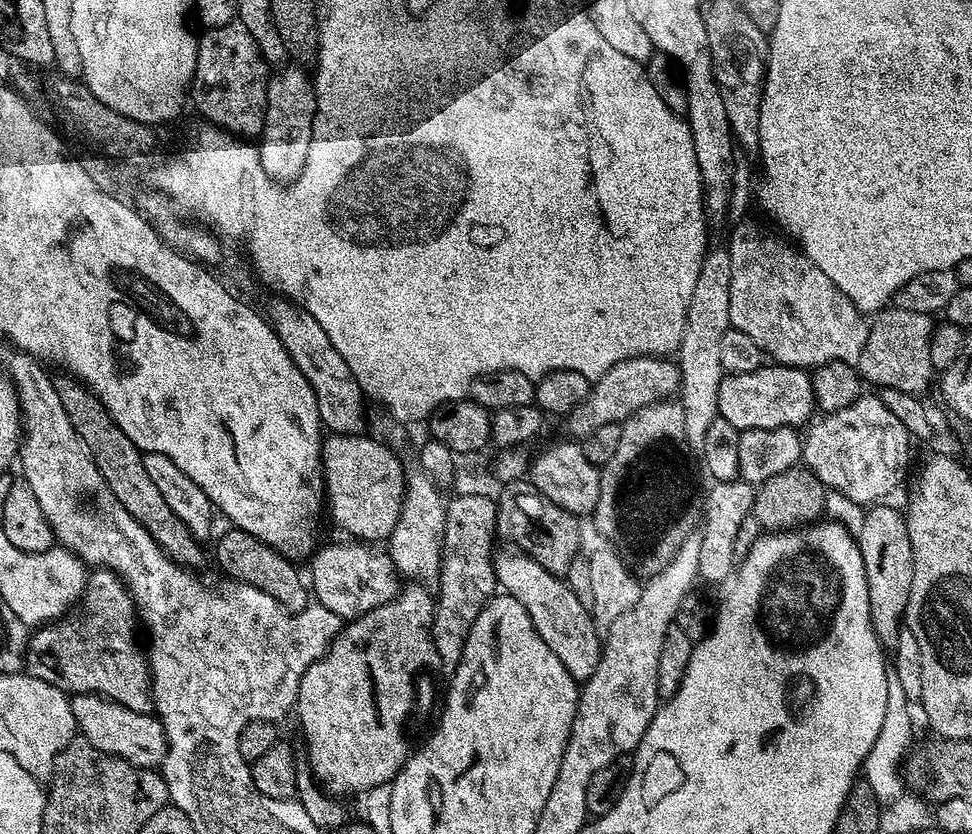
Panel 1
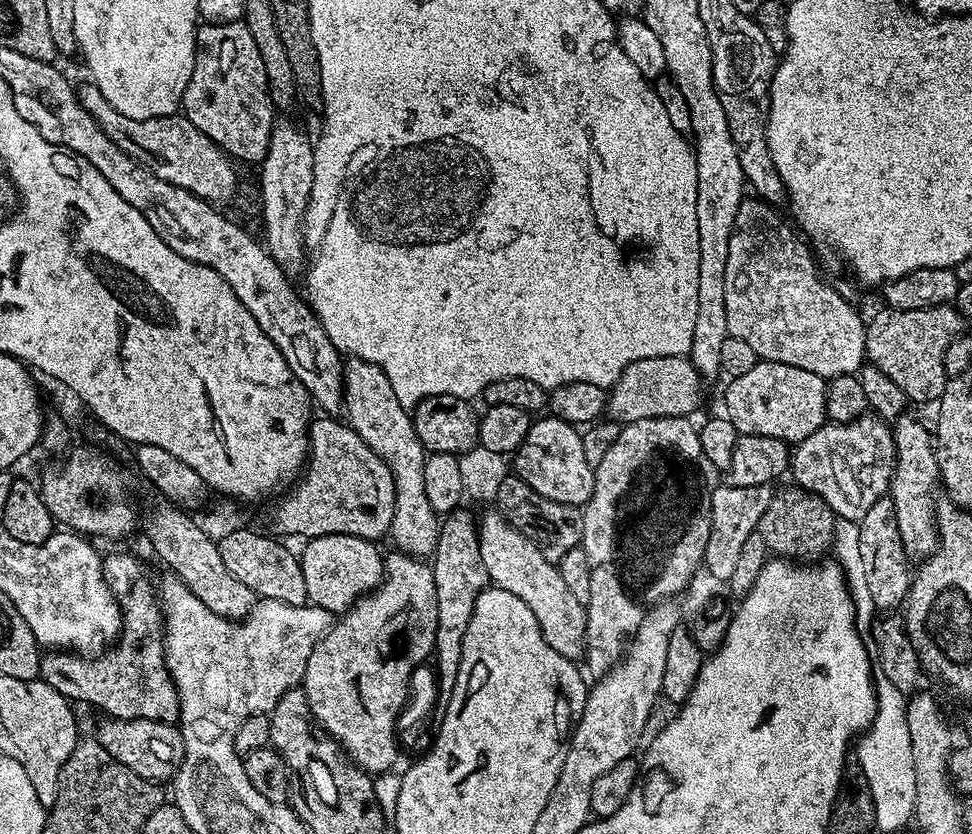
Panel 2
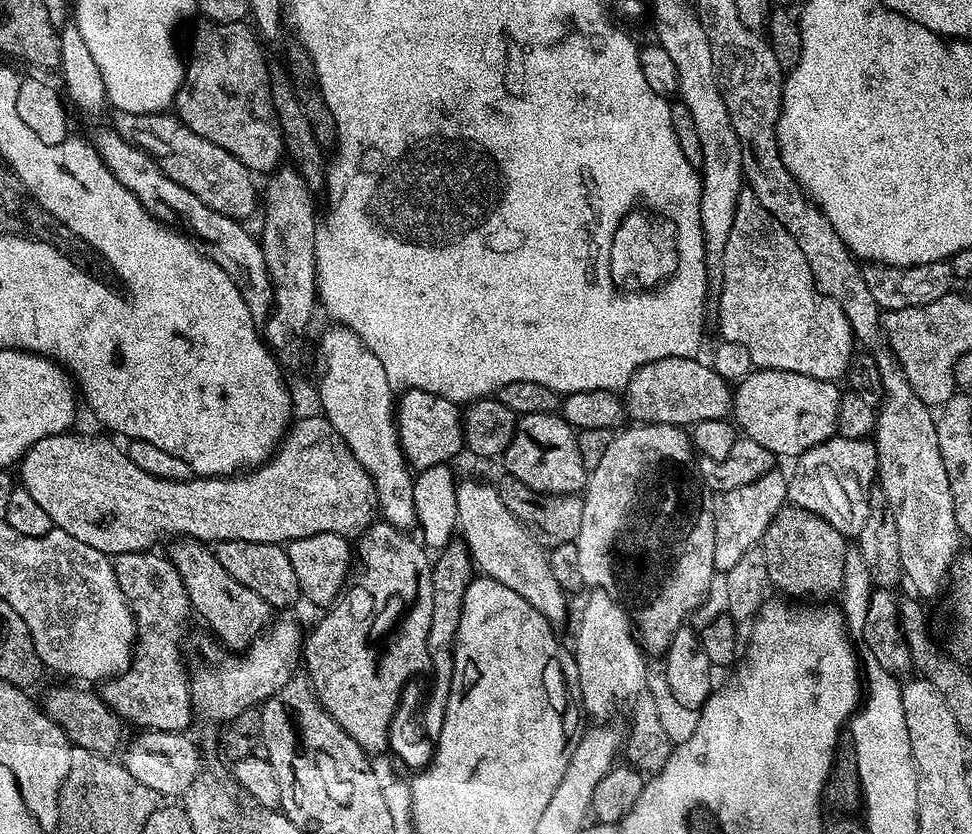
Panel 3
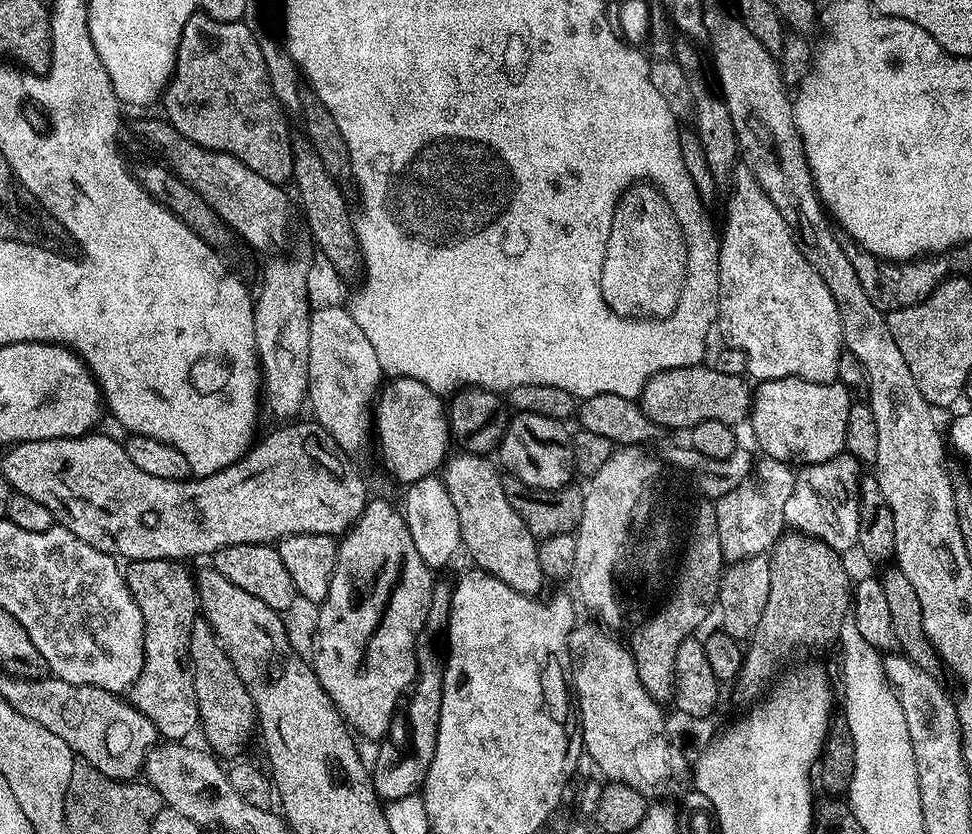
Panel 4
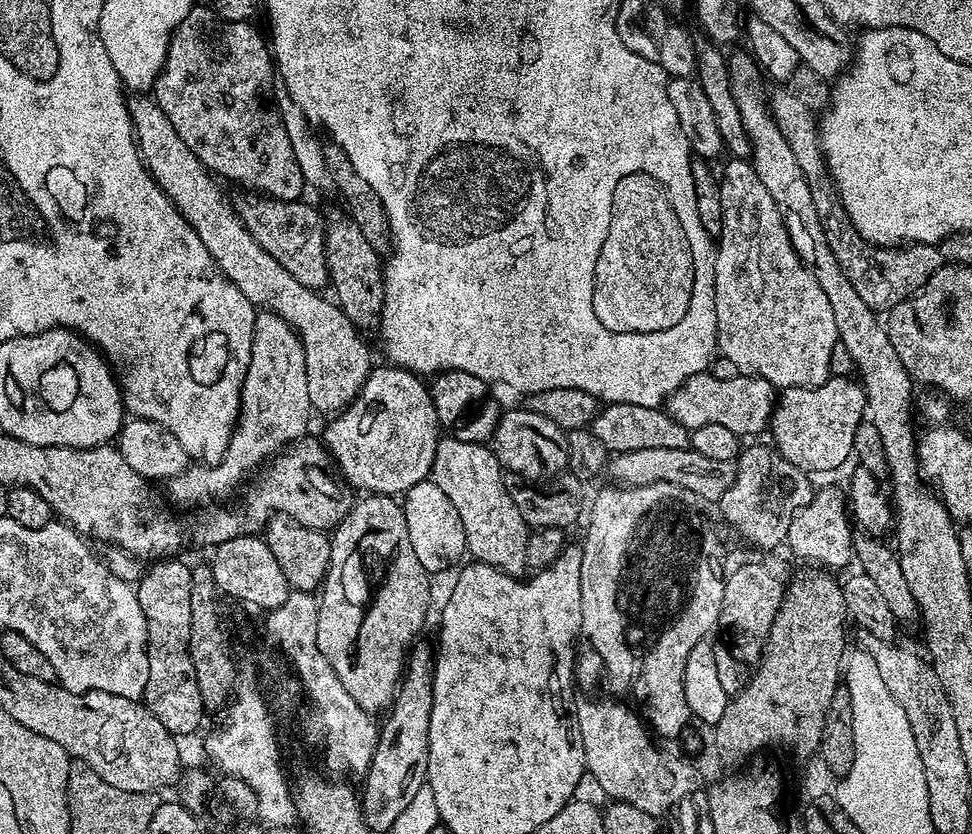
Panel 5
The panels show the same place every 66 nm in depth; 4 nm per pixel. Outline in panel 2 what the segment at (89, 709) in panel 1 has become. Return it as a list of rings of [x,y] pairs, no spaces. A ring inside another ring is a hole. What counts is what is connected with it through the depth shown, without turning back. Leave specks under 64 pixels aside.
[[[101,719],[100,729],[94,732],[94,738],[122,766],[134,770],[147,780],[157,782],[171,781],[180,769],[184,757],[184,743],[179,727],[175,723],[167,724],[161,720],[114,720]]]

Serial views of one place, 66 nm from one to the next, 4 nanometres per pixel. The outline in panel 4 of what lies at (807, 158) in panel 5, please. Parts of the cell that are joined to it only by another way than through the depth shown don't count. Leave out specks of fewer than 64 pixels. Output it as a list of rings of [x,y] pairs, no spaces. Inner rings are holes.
[[[845,243],[844,249],[850,258],[850,266],[854,266],[854,274],[858,274],[858,282],[862,282],[862,290],[866,290],[870,302],[874,302],[874,306],[878,306],[878,310],[885,314],[922,302],[950,275],[948,257],[944,254],[929,254],[923,258],[893,262],[870,254],[859,244]]]

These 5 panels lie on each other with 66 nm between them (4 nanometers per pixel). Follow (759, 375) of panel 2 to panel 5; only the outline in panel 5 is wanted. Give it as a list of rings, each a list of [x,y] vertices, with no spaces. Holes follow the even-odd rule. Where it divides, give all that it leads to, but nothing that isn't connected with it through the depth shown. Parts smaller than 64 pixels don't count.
[[[832,376],[822,386],[813,388],[786,388],[779,393],[776,407],[770,421],[771,443],[786,462],[798,466],[805,474],[812,472],[832,472],[853,459],[854,430],[866,419],[868,398],[864,395],[864,385],[852,378]]]

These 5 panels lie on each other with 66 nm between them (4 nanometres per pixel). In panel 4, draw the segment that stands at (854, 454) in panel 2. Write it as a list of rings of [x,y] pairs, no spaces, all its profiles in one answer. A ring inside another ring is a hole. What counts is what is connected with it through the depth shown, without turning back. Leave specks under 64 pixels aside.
[[[847,454],[835,456],[825,464],[810,464],[801,467],[796,472],[796,485],[792,491],[790,502],[786,502],[786,521],[795,531],[803,532],[806,536],[826,542],[837,550],[844,550],[847,544],[855,545],[858,541],[858,526],[860,525],[860,501],[852,500],[823,500],[820,497],[820,472],[836,484],[842,491],[848,492],[857,487],[858,477],[862,469],[856,457]]]

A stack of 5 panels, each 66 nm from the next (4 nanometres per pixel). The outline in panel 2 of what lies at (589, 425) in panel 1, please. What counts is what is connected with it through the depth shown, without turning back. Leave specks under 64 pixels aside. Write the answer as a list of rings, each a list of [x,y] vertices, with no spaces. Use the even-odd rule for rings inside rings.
[[[688,356],[642,358],[626,366],[618,382],[612,385],[608,392],[606,416],[621,426],[642,418],[691,417],[692,411],[700,404],[703,386],[702,378]]]

